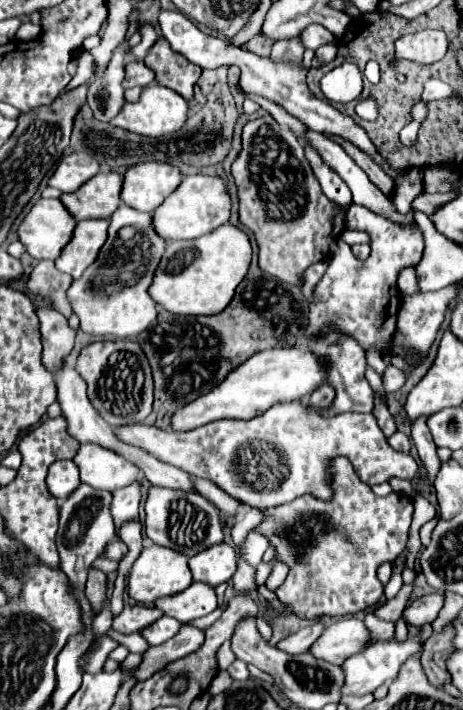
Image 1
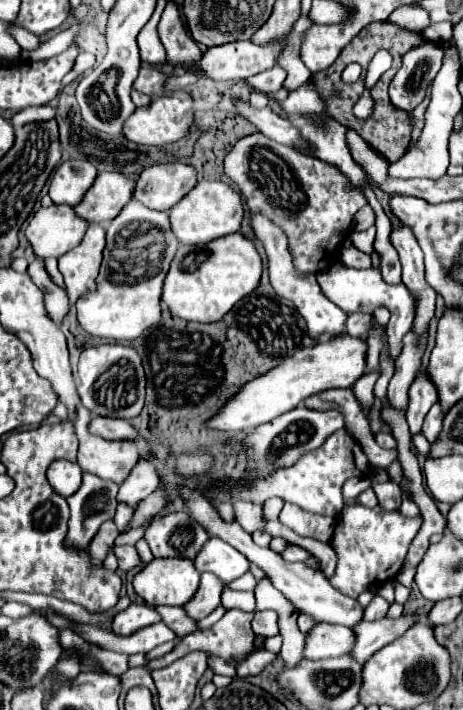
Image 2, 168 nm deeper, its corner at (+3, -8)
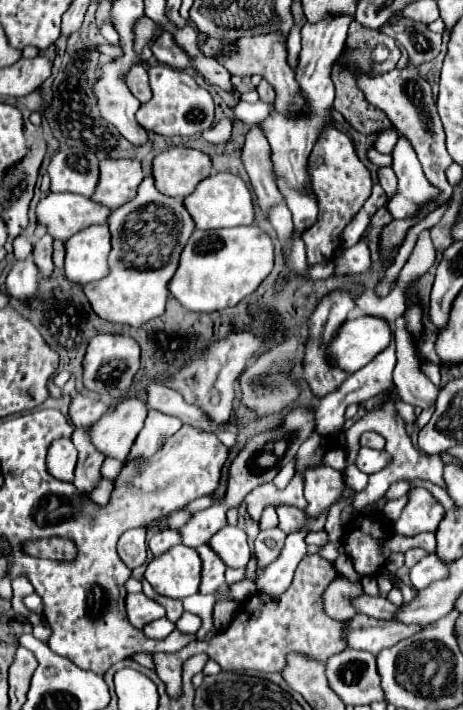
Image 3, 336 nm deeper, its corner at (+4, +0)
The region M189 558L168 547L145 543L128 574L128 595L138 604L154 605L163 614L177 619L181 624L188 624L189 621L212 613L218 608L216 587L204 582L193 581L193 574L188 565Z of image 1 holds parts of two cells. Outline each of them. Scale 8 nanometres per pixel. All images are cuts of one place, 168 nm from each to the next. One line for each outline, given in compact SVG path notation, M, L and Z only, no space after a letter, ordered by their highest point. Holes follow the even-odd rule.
M145 543L128 574L128 595L138 604L152 606L161 597L182 593L194 583L193 574L188 565L189 558L168 547Z
M196 581L182 593L161 597L153 605L181 624L188 624L189 621L204 617L218 608L215 588L207 583Z

